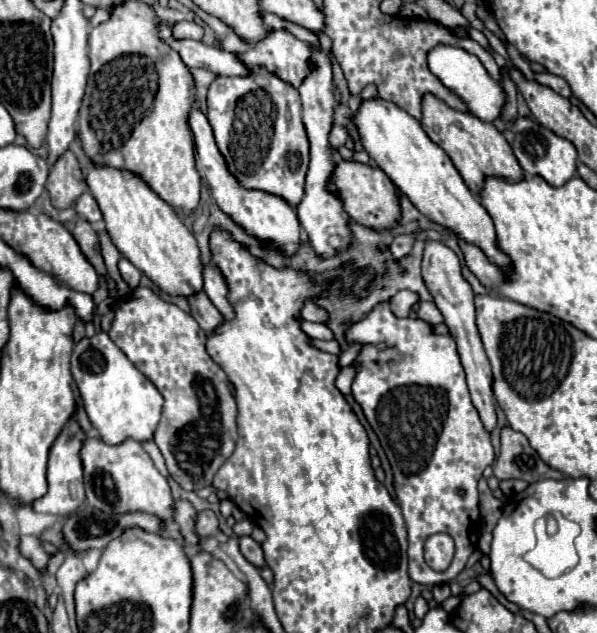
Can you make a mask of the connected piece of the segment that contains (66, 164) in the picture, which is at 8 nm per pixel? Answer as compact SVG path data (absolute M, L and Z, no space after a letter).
M68 150L60 160L50 168L48 184L46 184L54 208L72 208L82 192L88 190L84 172L80 168L78 156Z

